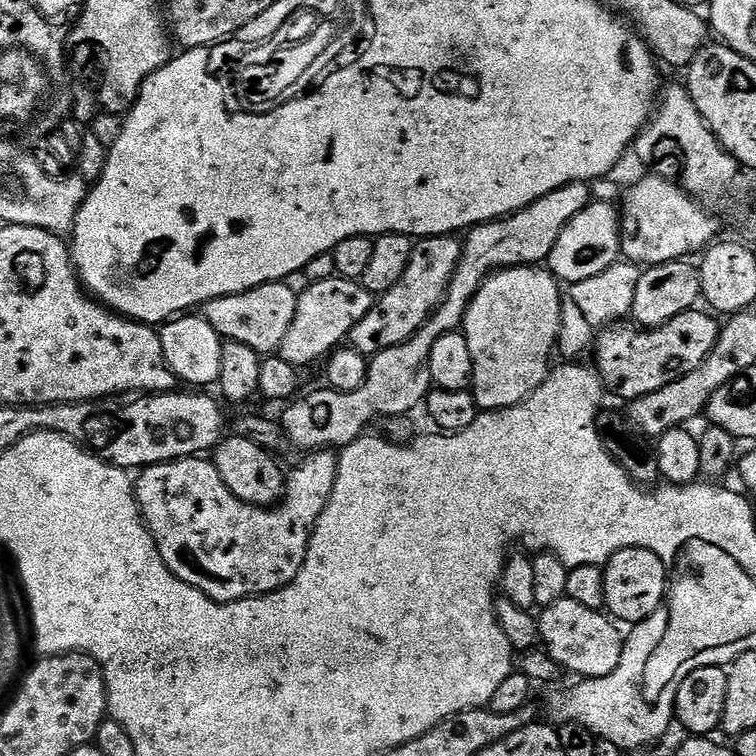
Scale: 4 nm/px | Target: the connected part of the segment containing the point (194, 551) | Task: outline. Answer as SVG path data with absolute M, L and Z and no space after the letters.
M312 450L305 456L308 457L293 472L287 473L284 499L271 508L247 504L230 494L216 465L203 455L149 464L135 477L134 491L140 515L144 517L148 533L158 546L158 554L162 554L162 562L166 562L179 580L202 590L202 594L220 604L244 600L247 596L265 596L267 592L286 586L298 574L298 570L302 570L312 531L322 510L326 510L330 502L330 494L338 478L338 456L335 451Z

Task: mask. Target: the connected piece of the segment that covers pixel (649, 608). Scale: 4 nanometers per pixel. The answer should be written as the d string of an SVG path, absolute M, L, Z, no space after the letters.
M623 548L611 556L602 569L605 588L603 607L613 621L635 626L661 611L668 594L668 572L658 554L645 548Z

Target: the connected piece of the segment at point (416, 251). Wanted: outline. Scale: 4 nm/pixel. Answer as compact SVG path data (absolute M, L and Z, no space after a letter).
M455 235L426 236L417 239L412 245L410 266L406 266L406 274L390 290L379 293L373 299L370 310L354 330L350 330L347 343L358 354L369 358L382 354L382 350L390 350L390 346L398 346L422 326L436 312L436 307L444 301L446 290L450 286L450 278L454 278L454 270L460 261L461 241Z

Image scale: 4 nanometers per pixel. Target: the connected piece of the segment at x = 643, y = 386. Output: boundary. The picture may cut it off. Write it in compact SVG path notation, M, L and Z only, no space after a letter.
M700 311L678 314L678 318L670 318L670 322L660 328L645 330L621 322L603 329L594 345L595 367L601 381L607 387L609 384L624 402L631 402L646 394L654 394L654 390L662 390L662 386L670 386L670 382L698 370L706 354L714 350L714 342L718 342L721 329L715 315Z

